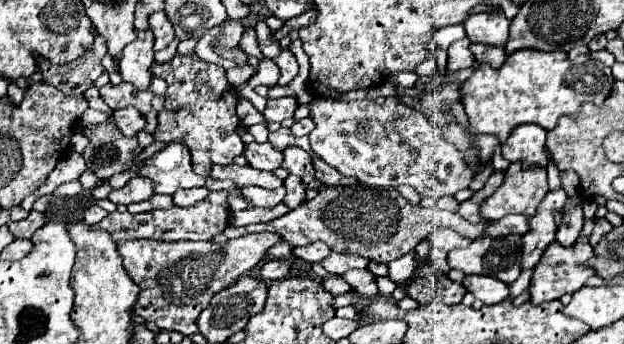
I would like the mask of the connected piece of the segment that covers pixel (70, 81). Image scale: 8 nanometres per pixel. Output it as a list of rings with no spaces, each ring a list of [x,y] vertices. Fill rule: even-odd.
[[[92,26],[92,34],[94,34],[94,42],[90,48],[86,48],[86,52],[82,56],[78,56],[76,60],[68,62],[68,64],[52,64],[50,60],[42,58],[42,56],[34,56],[36,64],[42,72],[42,80],[58,90],[62,90],[64,94],[74,94],[80,96],[84,94],[88,88],[96,86],[106,86],[108,74],[102,68],[100,60],[102,56],[108,52],[106,40],[96,32],[96,28]]]

